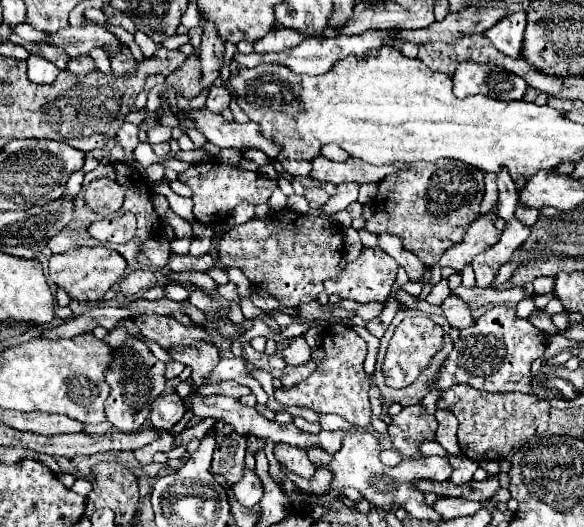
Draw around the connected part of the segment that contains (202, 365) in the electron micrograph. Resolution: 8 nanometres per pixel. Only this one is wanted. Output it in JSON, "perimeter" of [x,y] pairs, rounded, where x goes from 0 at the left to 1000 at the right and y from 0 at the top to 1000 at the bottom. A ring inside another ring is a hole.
{"perimeter":[[[337,651],[334,658],[296,662],[293,677],[300,685],[310,685],[313,693],[324,693],[334,704],[334,719],[330,719],[334,738],[341,738],[354,727],[361,704],[375,689],[375,666],[361,651]]]}

